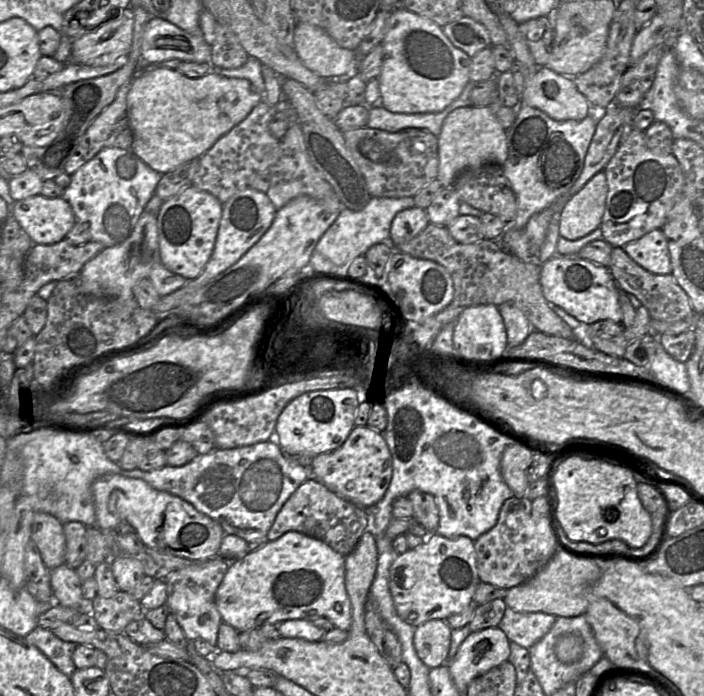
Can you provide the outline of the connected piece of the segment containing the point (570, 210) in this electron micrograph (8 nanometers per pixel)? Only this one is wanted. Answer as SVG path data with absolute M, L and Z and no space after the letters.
M596 173L573 195L560 212L559 233L568 240L580 239L600 227L608 194L606 174Z

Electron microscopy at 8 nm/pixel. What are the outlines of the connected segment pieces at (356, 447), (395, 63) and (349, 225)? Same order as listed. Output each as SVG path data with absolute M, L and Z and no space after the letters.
M355 426L340 447L314 456L309 470L310 477L341 498L365 509L373 509L389 487L392 457L382 433L368 426Z
M404 7L394 9L386 23L381 42L383 61L379 75L379 105L392 113L438 113L455 101L470 81L471 58L456 48L442 31L442 27Z
M371 197L361 211L342 208L340 214L319 239L314 251L332 261L338 267L347 267L356 257L364 255L373 245L389 242L391 223L402 210L415 207L413 197Z

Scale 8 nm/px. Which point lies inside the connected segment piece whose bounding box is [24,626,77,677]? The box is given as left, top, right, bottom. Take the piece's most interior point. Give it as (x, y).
(59, 652)

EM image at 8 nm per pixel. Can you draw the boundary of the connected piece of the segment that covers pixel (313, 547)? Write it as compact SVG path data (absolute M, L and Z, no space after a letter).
M288 531L278 539L268 541L256 550L230 561L216 590L215 604L222 622L238 632L292 619L311 622L315 618L324 617L332 622L334 628L347 631L352 623L351 603L345 585L345 557L325 542L296 531Z

